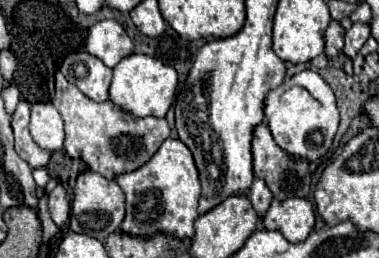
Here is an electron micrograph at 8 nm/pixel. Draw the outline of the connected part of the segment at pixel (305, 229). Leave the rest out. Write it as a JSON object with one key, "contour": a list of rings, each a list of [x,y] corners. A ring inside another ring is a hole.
{"contour":[[[286,198],[284,202],[274,200],[262,218],[266,230],[280,230],[288,242],[306,240],[314,228],[314,222],[314,206],[304,198]]]}

